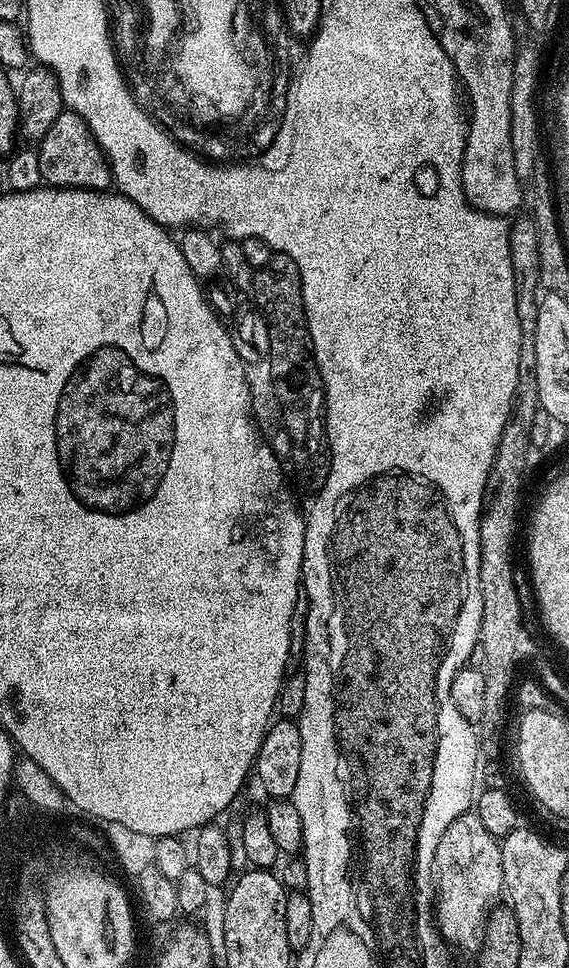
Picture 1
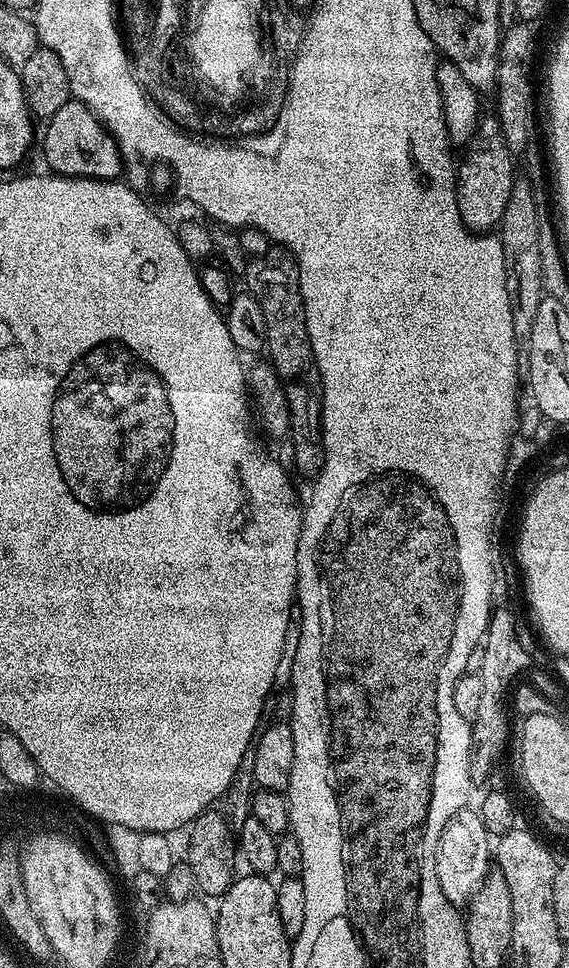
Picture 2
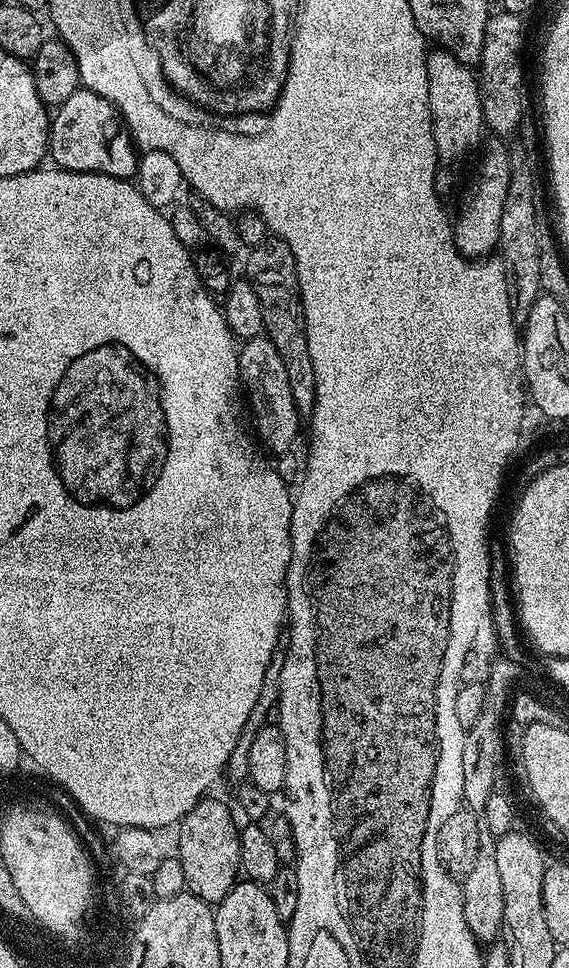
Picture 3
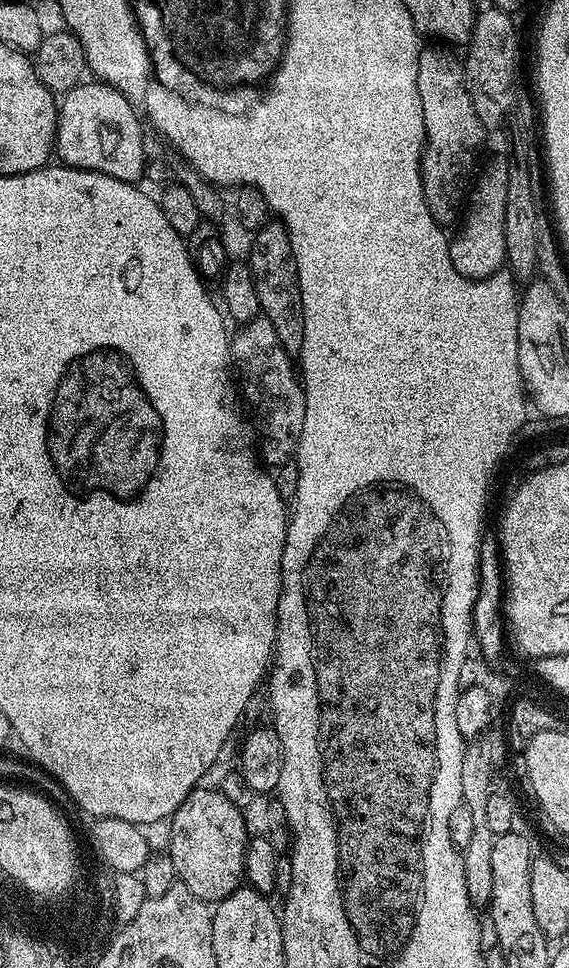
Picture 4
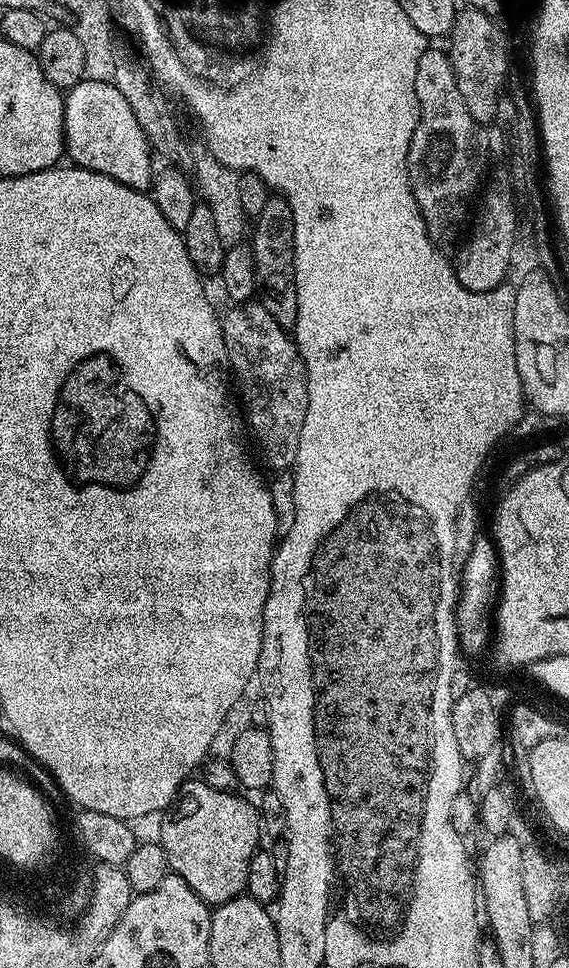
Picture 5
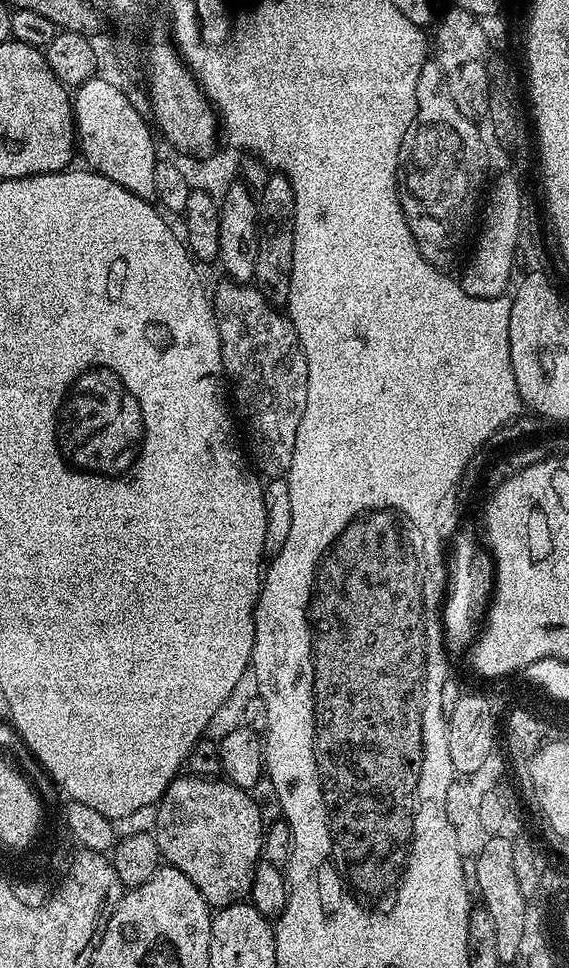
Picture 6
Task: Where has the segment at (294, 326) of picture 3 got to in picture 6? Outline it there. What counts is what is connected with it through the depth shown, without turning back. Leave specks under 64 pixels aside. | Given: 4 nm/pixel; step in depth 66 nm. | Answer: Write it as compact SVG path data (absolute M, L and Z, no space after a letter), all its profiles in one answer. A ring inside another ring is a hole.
M272 174L258 194L259 240L254 286L277 306L287 305L290 298L290 278L294 266L294 186L283 174Z

